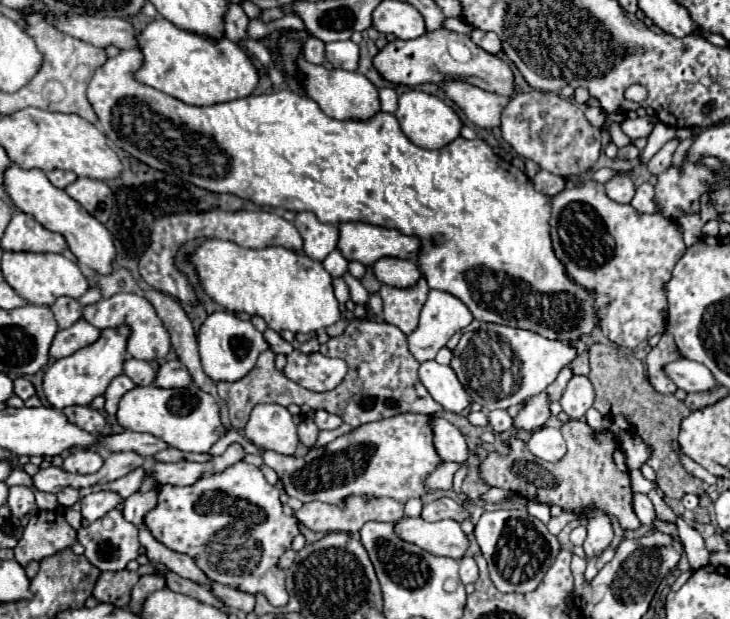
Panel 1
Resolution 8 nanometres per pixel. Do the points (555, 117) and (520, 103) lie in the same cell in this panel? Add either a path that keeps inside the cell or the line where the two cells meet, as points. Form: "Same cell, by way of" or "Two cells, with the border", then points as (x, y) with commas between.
Same cell, by way of (539, 100)

